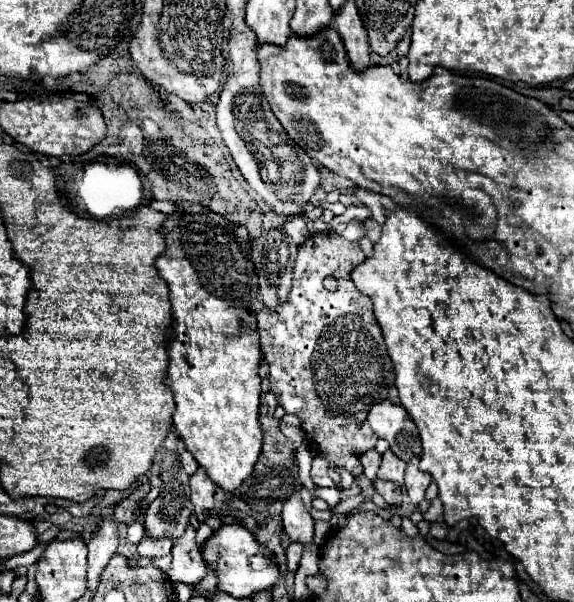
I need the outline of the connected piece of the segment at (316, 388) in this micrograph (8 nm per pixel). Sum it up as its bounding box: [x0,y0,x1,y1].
[256,232,394,476]

